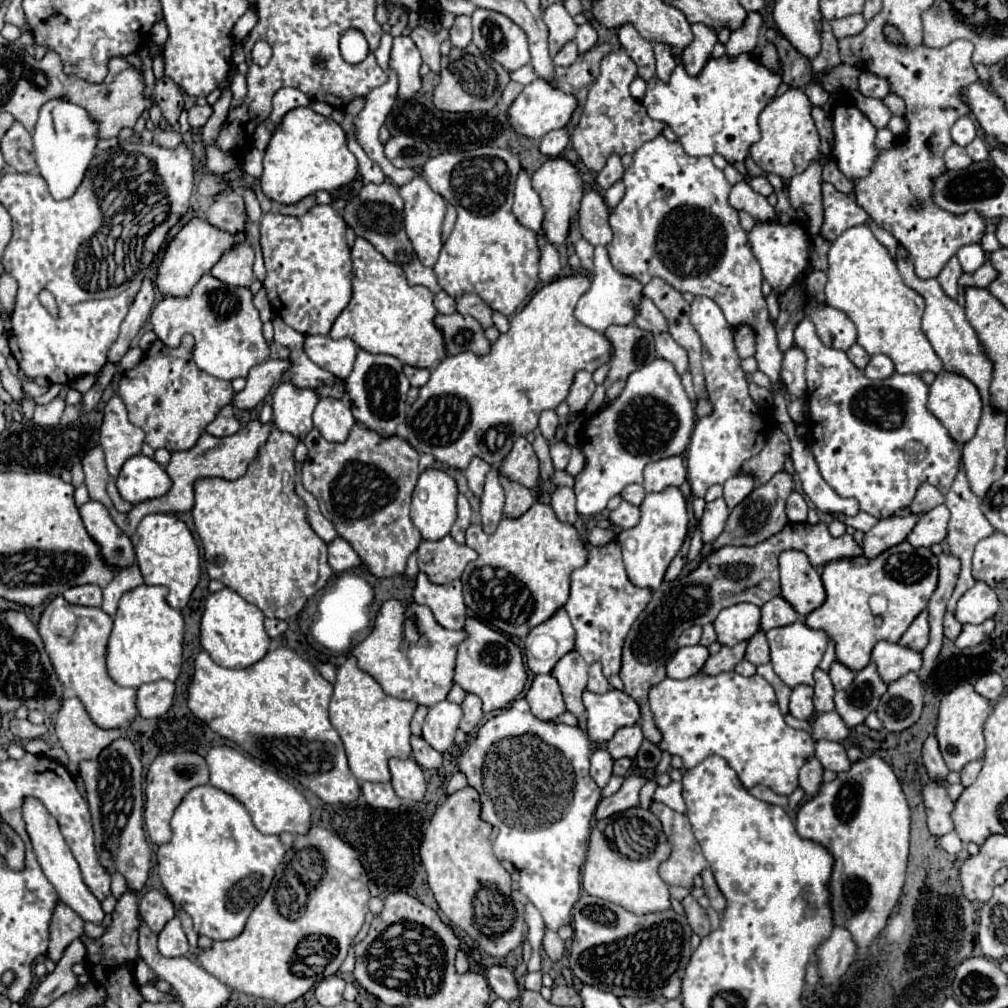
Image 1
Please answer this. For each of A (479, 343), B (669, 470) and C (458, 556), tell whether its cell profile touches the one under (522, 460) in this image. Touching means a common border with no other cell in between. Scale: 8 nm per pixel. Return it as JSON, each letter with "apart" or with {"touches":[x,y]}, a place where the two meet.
{"A":"apart","B":"apart","C":"apart"}

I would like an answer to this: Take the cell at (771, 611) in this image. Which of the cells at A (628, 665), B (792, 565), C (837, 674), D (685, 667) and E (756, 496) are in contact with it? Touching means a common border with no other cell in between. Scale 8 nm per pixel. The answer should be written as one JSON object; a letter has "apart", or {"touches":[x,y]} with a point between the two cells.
{"A":{"touches":[770,599]},"B":{"touches":[790,605]},"C":"apart","D":"apart","E":"apart"}

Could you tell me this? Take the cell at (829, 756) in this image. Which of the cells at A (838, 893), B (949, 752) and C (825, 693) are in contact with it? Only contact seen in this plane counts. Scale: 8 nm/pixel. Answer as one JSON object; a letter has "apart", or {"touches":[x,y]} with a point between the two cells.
{"A":{"touches":[845,771]},"B":"apart","C":"apart"}

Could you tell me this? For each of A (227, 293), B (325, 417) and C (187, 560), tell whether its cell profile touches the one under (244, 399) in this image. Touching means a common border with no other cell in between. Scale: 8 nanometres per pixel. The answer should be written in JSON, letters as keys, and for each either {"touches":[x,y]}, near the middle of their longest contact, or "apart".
{"A":{"touches":[256,365]},"B":"apart","C":"apart"}

